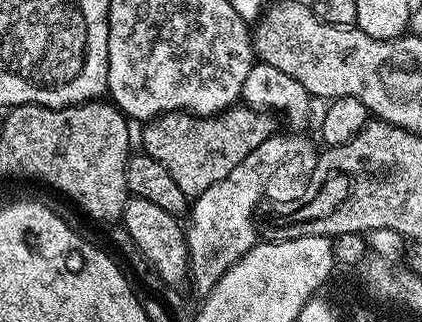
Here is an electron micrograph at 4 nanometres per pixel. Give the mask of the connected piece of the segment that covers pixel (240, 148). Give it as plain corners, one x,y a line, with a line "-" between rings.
238,103
233,108
226,109
224,113
211,117
199,117
188,111
164,113
161,117
154,117
142,128
145,130
141,133
140,148
147,155
151,155
151,159
159,159
159,163
163,163
167,171
171,171
171,179
179,183
179,189
185,196
195,199
200,193
207,191
211,183
219,183
219,179
231,175
231,171
235,171
235,167
239,167
239,163
243,163
243,159
247,159
247,155
251,155
251,151
255,151
259,143
274,136
272,119
274,118
268,112
249,108
244,103

